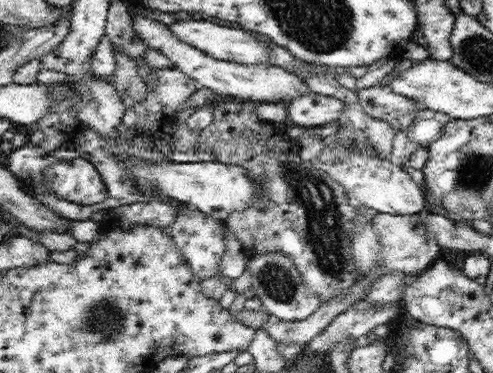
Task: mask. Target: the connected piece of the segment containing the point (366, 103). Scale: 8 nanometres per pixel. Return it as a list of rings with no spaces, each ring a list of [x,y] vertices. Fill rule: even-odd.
[[[374,85],[357,91],[359,102],[368,115],[389,121],[396,129],[406,130],[412,123],[414,102],[388,86]]]

